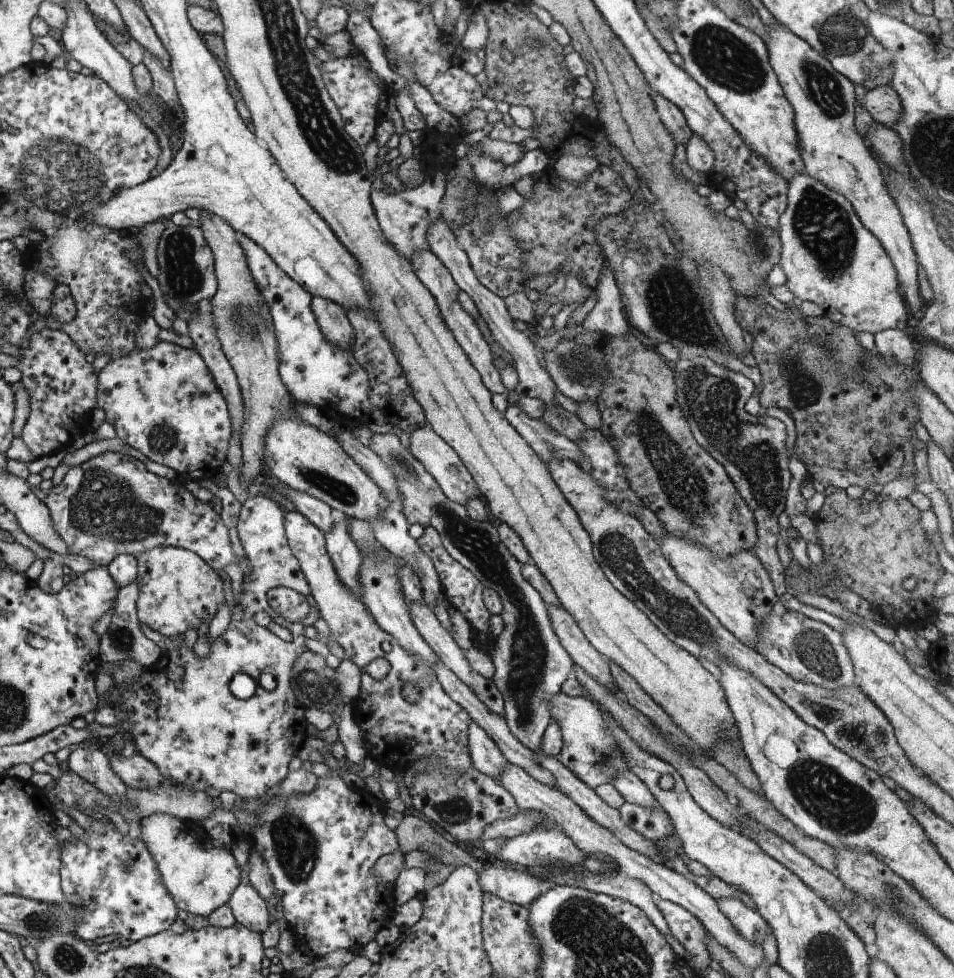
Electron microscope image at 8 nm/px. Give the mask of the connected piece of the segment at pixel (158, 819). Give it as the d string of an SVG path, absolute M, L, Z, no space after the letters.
M154 813L141 820L141 836L146 848L153 856L160 868L161 878L169 894L174 898L178 908L208 917L214 910L219 909L224 903L231 900L232 893L238 888L240 882L240 870L232 852L216 847L201 828L189 821L183 821L166 813Z

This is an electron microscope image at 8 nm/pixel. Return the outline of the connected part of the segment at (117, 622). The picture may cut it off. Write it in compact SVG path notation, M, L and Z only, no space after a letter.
M132 583L127 587L121 587L117 591L117 601L113 602L113 612L110 624L106 633L101 638L100 661L104 662L123 662L133 660L143 666L154 664L161 654L161 649L146 638L140 630L140 619L137 617L137 602L140 598L140 583Z

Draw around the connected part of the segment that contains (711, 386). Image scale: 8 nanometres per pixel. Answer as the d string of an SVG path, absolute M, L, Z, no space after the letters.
M708 355L692 358L680 357L672 364L672 369L676 385L676 398L694 438L716 462L719 462L724 467L730 480L734 483L738 494L744 499L744 502L746 502L754 515L757 524L758 540L753 546L752 552L761 560L762 566L768 571L780 602L782 602L788 611L801 612L808 616L808 618L826 623L829 627L842 634L849 627L848 621L831 615L817 607L800 603L794 594L789 592L785 584L785 568L782 562L780 562L778 553L776 553L776 541L780 535L783 535L785 527L778 521L778 516L785 510L787 490L791 483L791 474L788 469L789 454L785 446L786 425L775 417L768 417L767 415L754 416L746 412L744 404L752 396L755 384L748 376L724 367L723 364L721 365L719 362L713 361Z

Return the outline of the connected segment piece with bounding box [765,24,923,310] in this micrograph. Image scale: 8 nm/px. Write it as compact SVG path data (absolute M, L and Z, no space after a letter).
M782 24L778 29L771 29L767 25L765 25L765 28L770 34L770 42L766 43L770 64L777 74L785 97L792 105L795 114L795 127L799 136L800 152L805 162L804 172L820 181L830 190L842 194L851 202L862 224L878 238L894 263L905 303L908 303L912 309L918 310L923 303L923 298L918 290L919 262L917 261L917 254L909 230L904 224L902 213L883 180L882 165L875 158L872 150L864 145L863 137L856 130L857 93L855 92L855 84L842 76L824 55L815 51L805 40L798 38Z

